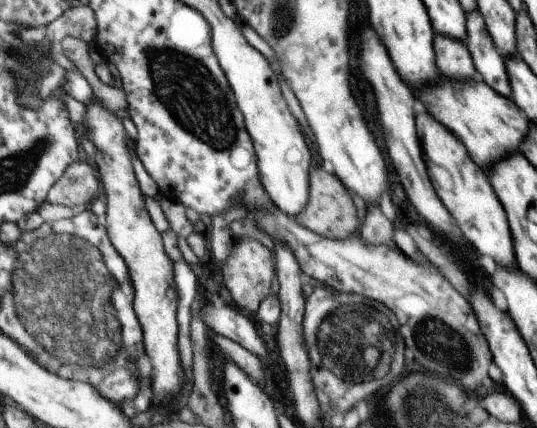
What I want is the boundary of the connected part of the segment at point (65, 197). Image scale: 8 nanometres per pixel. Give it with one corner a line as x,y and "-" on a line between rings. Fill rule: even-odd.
83,158
71,164
61,180
51,189
49,203
56,206
84,209
97,197
102,197
103,189
93,177
93,167

